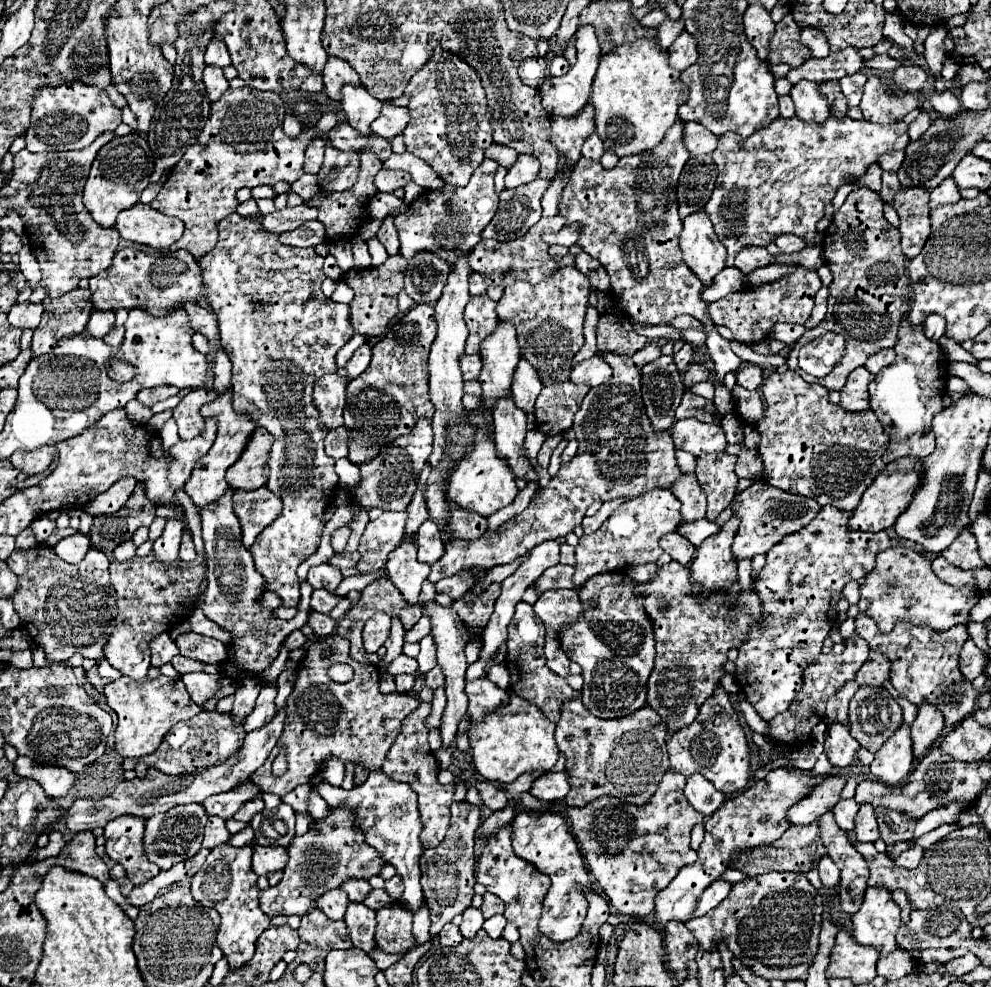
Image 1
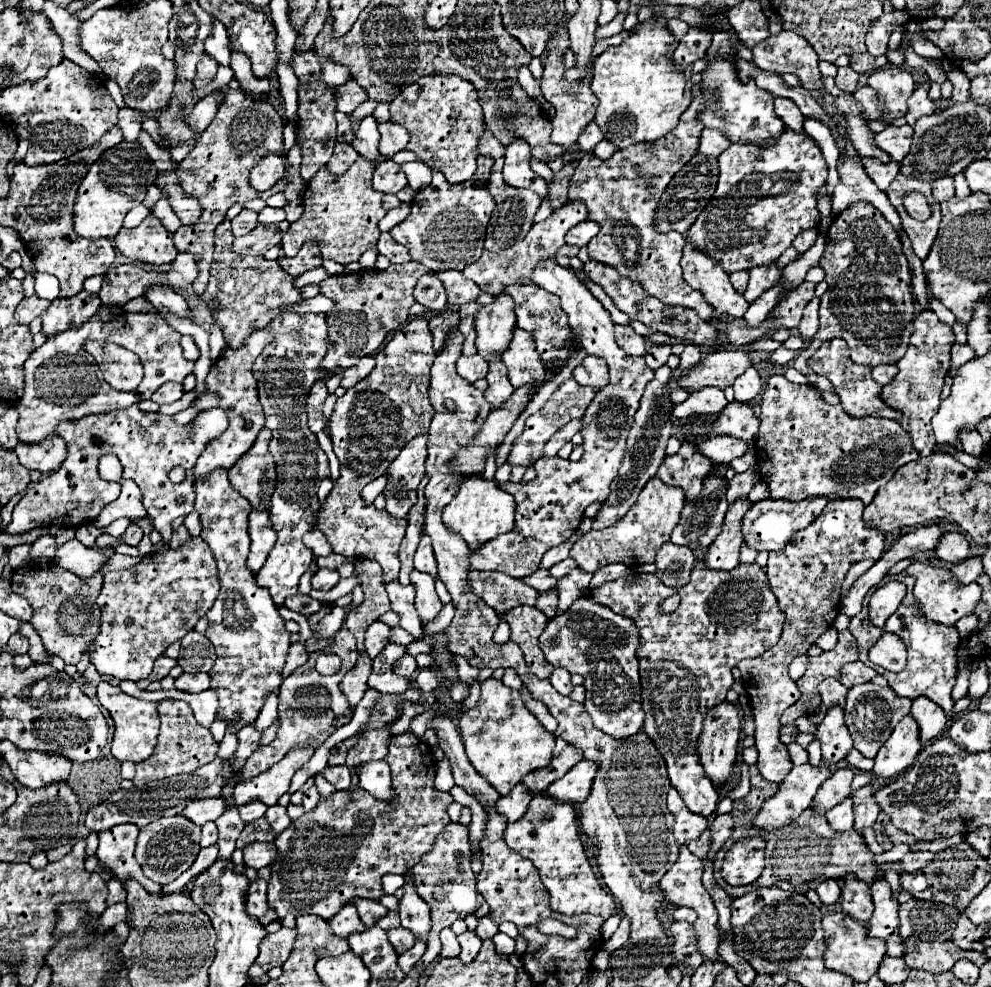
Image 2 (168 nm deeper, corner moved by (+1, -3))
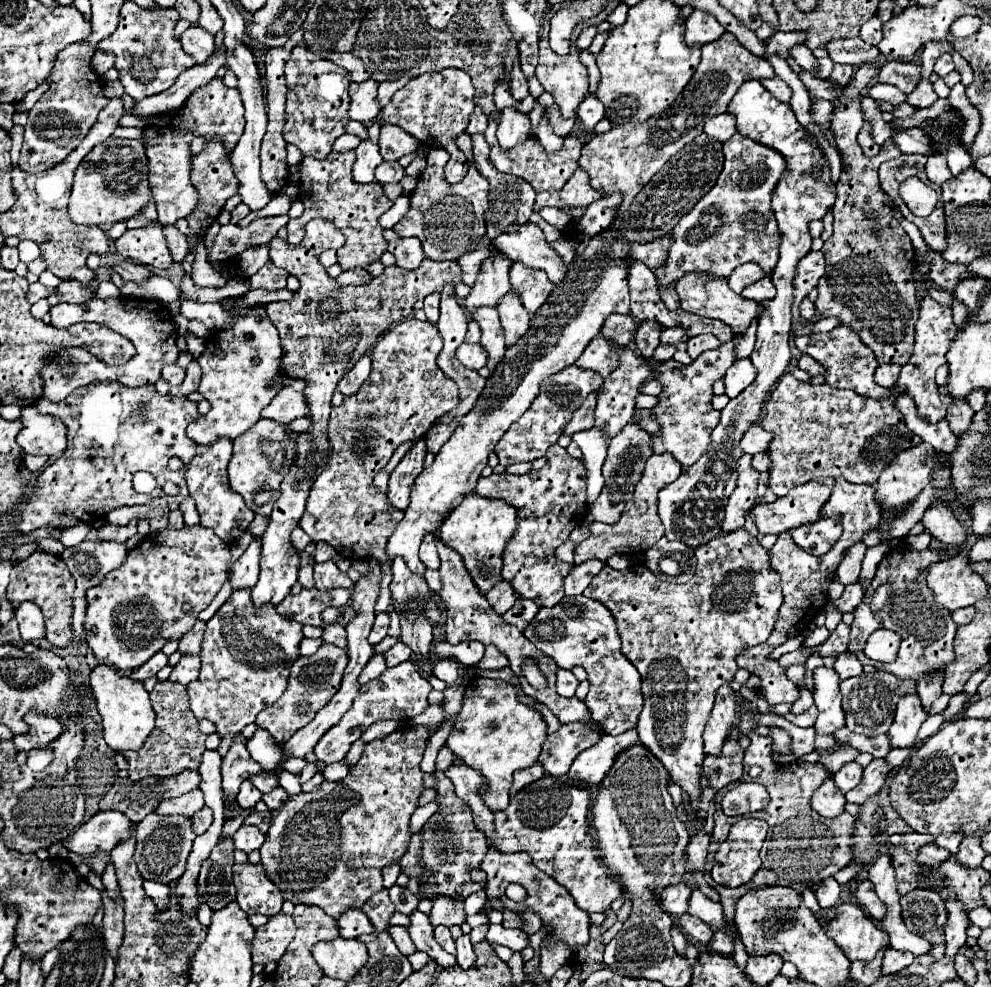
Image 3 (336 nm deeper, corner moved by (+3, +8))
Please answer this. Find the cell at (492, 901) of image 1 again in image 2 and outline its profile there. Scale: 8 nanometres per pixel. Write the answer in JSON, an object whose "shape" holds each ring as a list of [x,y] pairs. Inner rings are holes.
{"shape":[[[483,916],[481,920],[479,920],[479,926],[477,926],[477,936],[481,938],[481,940],[487,940],[487,938],[493,938],[497,932],[499,932],[499,924],[493,920],[493,916]]]}

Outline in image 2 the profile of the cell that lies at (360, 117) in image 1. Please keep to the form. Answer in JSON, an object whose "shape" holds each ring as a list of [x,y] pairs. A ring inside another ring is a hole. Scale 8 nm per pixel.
{"shape":[[[365,116],[365,118],[359,122],[357,130],[355,130],[355,138],[353,138],[351,146],[353,146],[359,154],[363,154],[365,158],[375,160],[377,154],[379,154],[379,138],[381,138],[381,134],[379,134],[379,130],[377,130],[377,120],[375,120],[375,116]]]}

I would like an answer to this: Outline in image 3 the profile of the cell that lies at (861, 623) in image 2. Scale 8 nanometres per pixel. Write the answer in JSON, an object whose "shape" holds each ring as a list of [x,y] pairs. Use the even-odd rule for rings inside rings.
{"shape":[[[903,543],[903,545],[891,547],[889,553],[883,557],[883,561],[877,565],[875,579],[864,593],[863,603],[855,609],[855,621],[851,625],[849,651],[855,653],[863,665],[875,667],[875,663],[865,657],[863,643],[877,629],[891,629],[897,635],[901,635],[901,653],[897,655],[897,661],[895,663],[877,663],[879,669],[889,671],[889,673],[897,675],[899,679],[919,681],[925,673],[945,667],[947,663],[953,661],[953,637],[955,637],[957,625],[951,619],[951,613],[933,601],[935,597],[931,595],[931,589],[927,587],[927,581],[925,581],[929,565],[937,563],[941,559],[943,559],[941,553],[935,549],[915,551],[907,543]],[[883,583],[891,583],[891,597],[881,611],[873,613],[869,603],[871,603],[875,589]]]}

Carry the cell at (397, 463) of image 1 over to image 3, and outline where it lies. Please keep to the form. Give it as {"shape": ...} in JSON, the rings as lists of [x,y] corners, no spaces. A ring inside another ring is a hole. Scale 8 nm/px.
{"shape":[[[419,439],[411,451],[401,459],[401,463],[393,469],[391,479],[389,479],[389,501],[393,507],[397,509],[407,509],[409,505],[409,495],[411,495],[411,487],[415,483],[415,479],[419,477],[419,473],[423,471],[423,459],[425,459],[427,447],[425,441]]]}

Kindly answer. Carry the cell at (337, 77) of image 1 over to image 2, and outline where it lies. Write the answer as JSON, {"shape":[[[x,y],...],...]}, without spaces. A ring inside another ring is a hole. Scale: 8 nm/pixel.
{"shape":[[[347,80],[345,84],[337,86],[337,110],[339,112],[351,114],[357,108],[357,104],[365,100],[367,100],[367,94],[355,80]]]}

